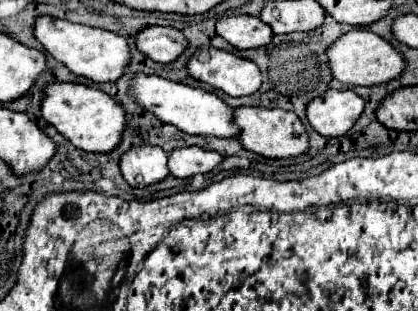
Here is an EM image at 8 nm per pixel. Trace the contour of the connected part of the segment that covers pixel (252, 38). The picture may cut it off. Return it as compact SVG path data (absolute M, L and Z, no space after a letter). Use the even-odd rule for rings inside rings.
M227 16L215 24L217 34L237 50L259 48L271 42L273 32L257 16Z

